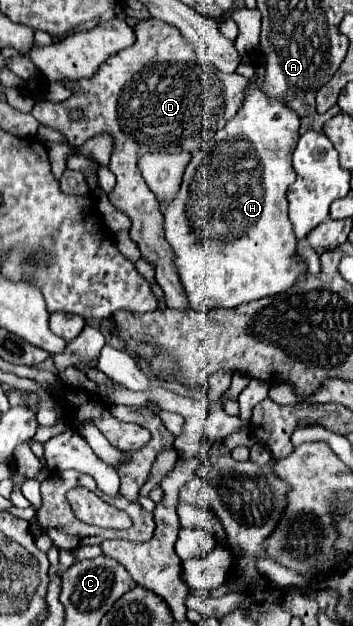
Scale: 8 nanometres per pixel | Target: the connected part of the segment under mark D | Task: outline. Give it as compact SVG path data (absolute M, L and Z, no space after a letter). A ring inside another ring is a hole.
M155 18L139 20L135 36L135 44L111 56L99 68L95 78L65 82L71 90L75 90L73 98L59 104L47 100L37 102L31 114L41 126L59 130L73 146L83 146L89 138L99 134L109 134L113 138L109 168L117 176L117 184L109 194L109 202L131 218L131 238L137 242L145 260L155 264L155 278L165 292L165 306L173 310L187 310L189 302L175 268L175 256L163 238L159 206L151 204L155 196L139 174L139 158L147 152L195 152L239 112L251 80L241 74L195 68L195 52L181 38L179 30ZM69 108L83 108L83 120L73 122L69 118Z

